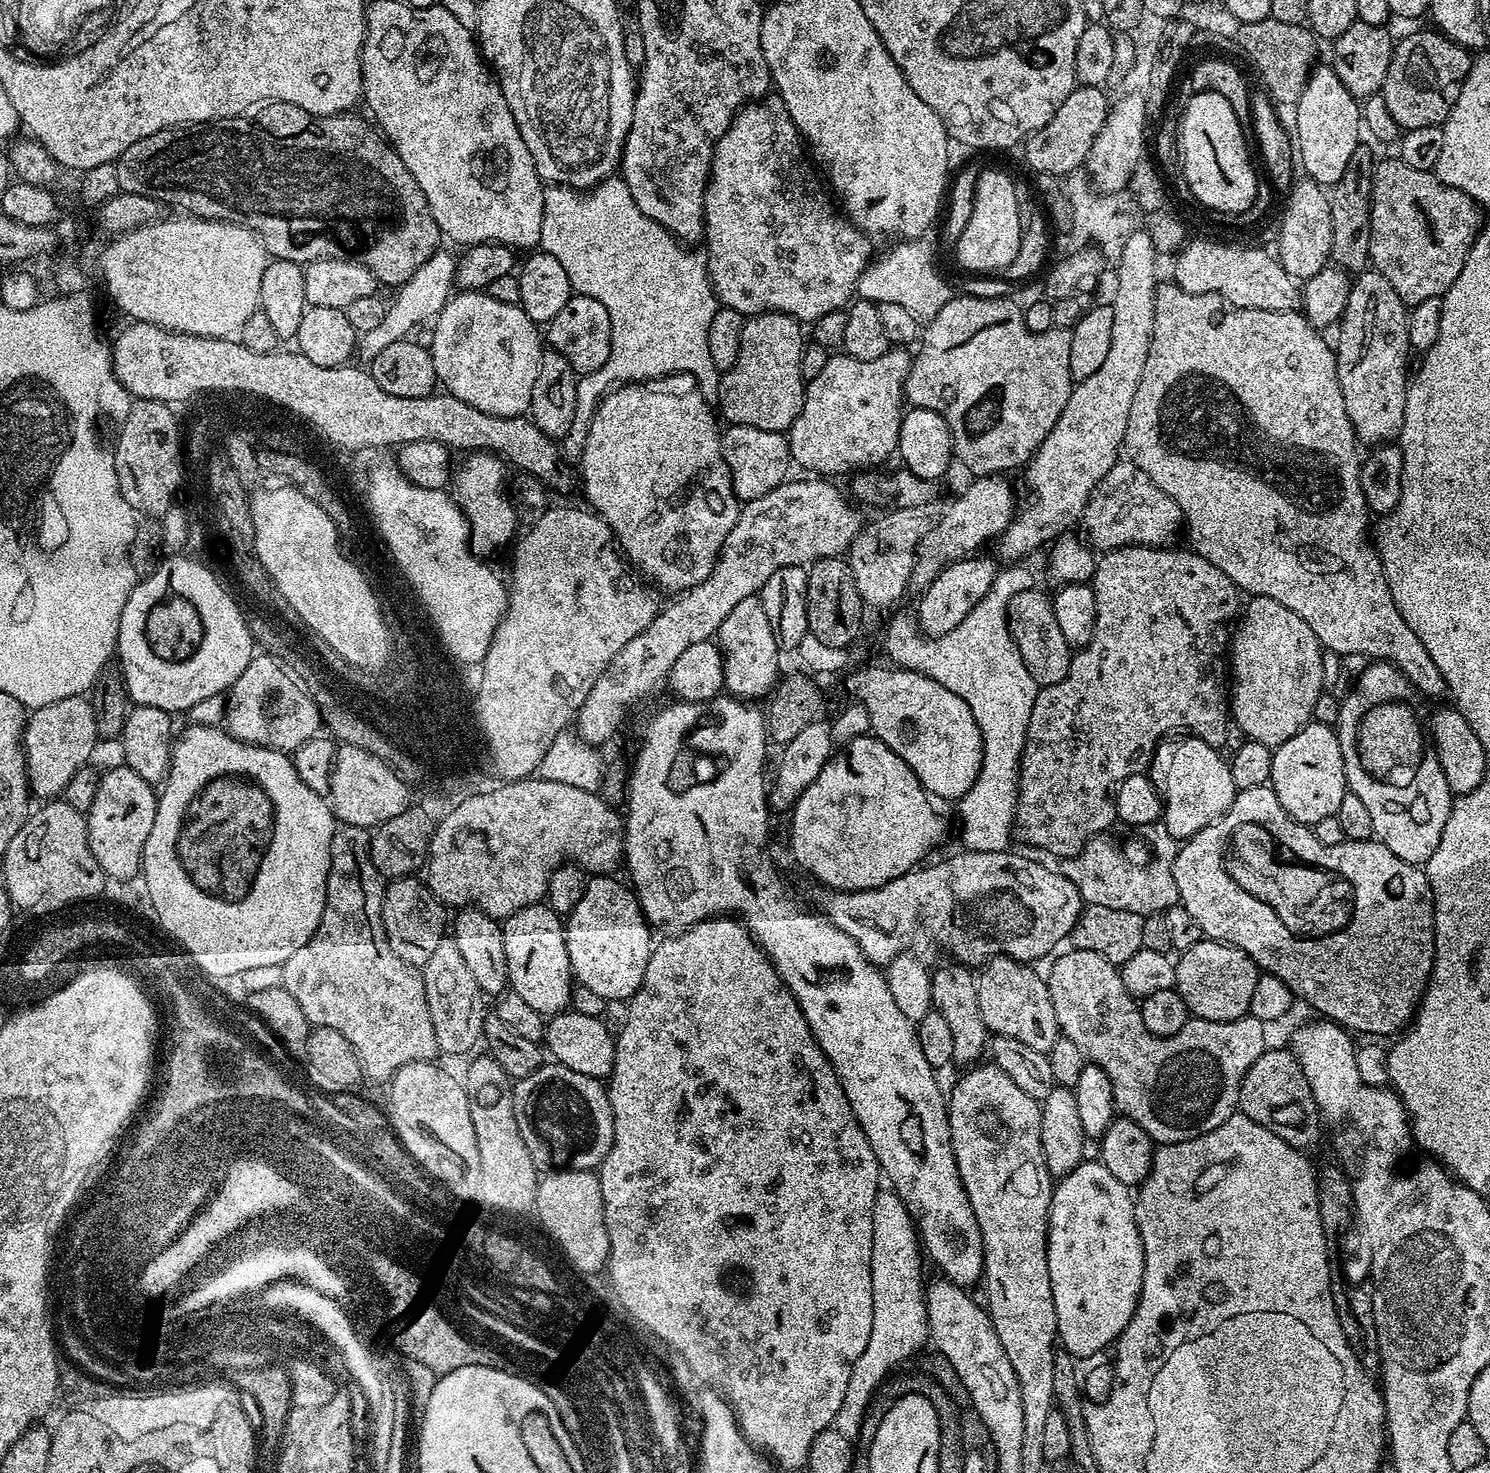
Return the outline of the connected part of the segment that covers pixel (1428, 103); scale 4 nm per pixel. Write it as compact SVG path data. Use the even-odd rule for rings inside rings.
M1431 31L1412 32L1395 41L1390 70L1386 70L1386 82L1382 82L1378 93L1400 130L1443 125L1450 110L1454 110L1454 102L1458 102L1458 94L1462 94L1466 74L1470 74L1473 53L1443 32Z

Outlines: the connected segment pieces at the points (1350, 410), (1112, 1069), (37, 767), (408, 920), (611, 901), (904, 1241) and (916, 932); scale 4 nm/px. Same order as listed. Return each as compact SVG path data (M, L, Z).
M1365 270L1355 277L1352 289L1350 290L1350 302L1346 302L1346 310L1343 316L1341 316L1338 325L1340 341L1335 341L1334 351L1336 354L1338 382L1342 390L1342 402L1346 402L1346 414L1354 426L1356 439L1361 445L1368 444L1367 446L1375 446L1395 441L1402 430L1402 422L1406 414L1406 394L1408 393L1408 385L1410 383L1410 368L1408 372L1408 312L1409 309L1402 302L1402 298L1398 298L1398 294L1394 291L1394 286L1390 286L1390 282L1386 282L1386 278L1382 278L1380 272Z
M1072 948L1067 951L1061 951L1052 969L1046 972L1050 1002L1054 1002L1054 1018L1058 1018L1062 1035L1082 1050L1085 1061L1106 1070L1114 1086L1117 1113L1138 1122L1157 1145L1198 1138L1229 1120L1237 1111L1246 1070L1258 1062L1266 1047L1263 1022L1250 1015L1234 1022L1190 1018L1173 1036L1156 1036L1146 1030L1137 997L1126 990L1117 965L1102 958L1102 954L1094 954L1094 950Z
M87 695L62 698L50 706L35 709L24 726L24 757L28 767L28 787L31 795L56 798L64 791L70 778L85 767L98 743L95 711Z
M419 875L389 879L384 885L382 898L382 926L386 930L386 942L390 942L390 950L394 950L402 962L423 969L424 964L430 962L438 942L446 938L450 920L444 917L444 912L445 905L441 904Z
M609 874L589 879L582 902L566 917L564 937L575 983L601 995L606 1002L627 1002L642 986L646 962L650 962L654 947L654 932L640 909L636 893L623 879L616 878Z
M881 1190L874 1198L874 1246L870 1258L874 1326L870 1330L870 1342L866 1342L866 1350L862 1350L862 1358L854 1362L850 1386L846 1386L846 1398L842 1398L842 1406L834 1421L834 1427L842 1438L853 1441L856 1430L861 1429L866 1420L866 1406L877 1386L929 1339L924 1264L922 1241L912 1221L912 1211L897 1192Z
M960 850L957 856L948 856L945 860L940 860L937 864L932 864L929 868L925 866L917 866L911 872L907 872L904 876L894 878L890 882L886 882L877 888L870 890L858 890L857 892L837 892L835 890L824 890L820 896L819 911L828 917L828 921L834 926L838 926L838 930L842 930L846 934L850 934L850 938L854 938L854 942L858 942L858 946L862 950L862 954L866 954L866 958L877 966L886 966L893 958L900 955L901 952L916 950L920 948L941 948L944 952L949 952L953 961L966 964L969 966L983 966L992 959L993 956L1009 956L1015 960L1023 960L1025 962L1037 962L1043 958L1047 952L1055 953L1057 951L1056 944L1060 944L1069 939L1072 935L1072 927L1078 922L1080 912L1086 907L1083 898L1080 897L1080 891L1064 877L1063 871L1056 870L1051 872L1044 864L1039 864L1036 860L1031 860L1028 856L1019 856L1015 850L1006 852L969 852Z

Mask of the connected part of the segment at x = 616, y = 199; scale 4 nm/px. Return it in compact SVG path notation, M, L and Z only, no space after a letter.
M613 174L607 180L601 180L595 188L591 190L577 190L563 186L548 186L544 189L544 213L542 214L542 230L540 231L539 251L550 254L550 258L558 258L562 270L566 270L566 278L570 278L570 286L577 296L589 296L596 301L602 302L606 306L606 314L610 314L610 338L612 339L612 349L610 358L606 366L602 366L597 372L589 372L581 375L576 382L576 401L574 402L574 422L570 422L570 430L559 441L560 454L565 464L569 466L579 465L582 454L586 450L586 434L590 430L592 416L596 413L596 408L601 400L617 386L634 384L637 382L656 382L659 376L672 376L675 372L689 372L698 385L700 393L710 402L716 400L716 395L720 389L720 378L722 373L716 369L713 360L710 358L710 345L706 343L706 334L710 334L710 321L714 319L718 307L716 293L712 291L712 277L708 275L708 258L703 251L692 252L691 247L685 246L675 236L671 236L665 228L658 226L642 210L638 210L638 202L630 195L630 186L626 186L623 176Z

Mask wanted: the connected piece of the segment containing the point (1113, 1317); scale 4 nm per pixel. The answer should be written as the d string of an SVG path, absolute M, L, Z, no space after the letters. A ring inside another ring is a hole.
M1085 1159L1074 1170L1070 1170L1070 1174L1059 1177L1055 1181L1048 1211L1048 1265L1050 1266L1050 1290L1054 1290L1054 1306L1056 1307L1056 1335L1063 1351L1069 1352L1073 1358L1081 1358L1080 1356L1092 1356L1095 1352L1102 1351L1103 1348L1111 1349L1126 1330L1136 1305L1140 1303L1144 1277L1144 1251L1140 1231L1136 1225L1136 1201L1133 1189L1129 1185L1118 1182L1118 1178L1114 1178L1114 1174L1110 1174L1110 1170L1106 1170L1106 1166L1100 1163L1099 1159Z

